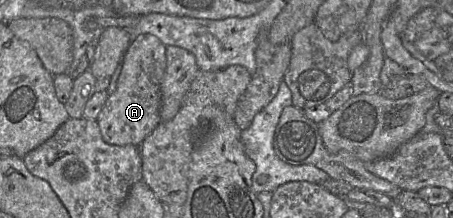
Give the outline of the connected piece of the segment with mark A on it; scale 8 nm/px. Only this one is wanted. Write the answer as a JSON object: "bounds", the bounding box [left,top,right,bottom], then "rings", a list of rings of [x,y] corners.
{"bounds":[97,33,166,146],"rings":[[[145,33],[130,42],[121,60],[117,85],[97,116],[103,140],[112,145],[139,146],[161,122],[161,83],[166,70],[166,45],[153,34]]]}

